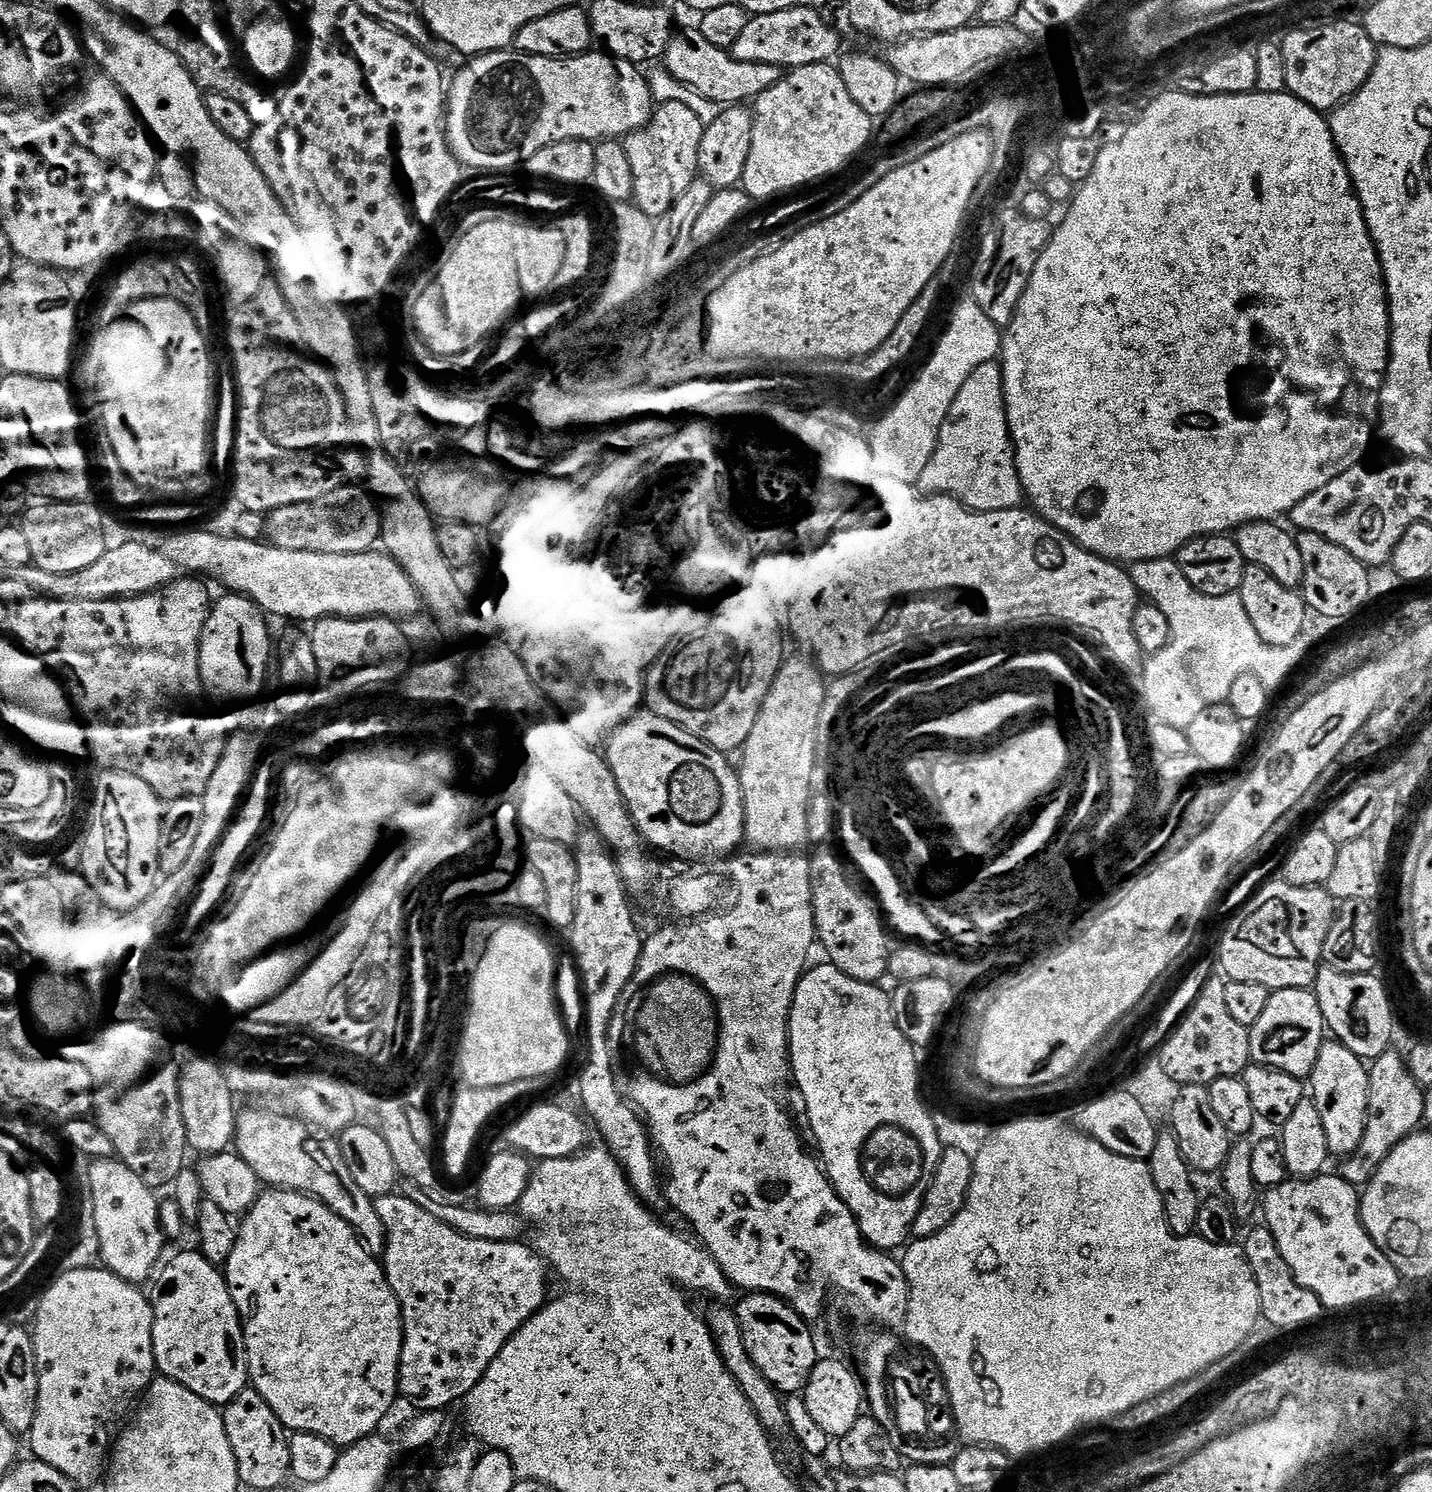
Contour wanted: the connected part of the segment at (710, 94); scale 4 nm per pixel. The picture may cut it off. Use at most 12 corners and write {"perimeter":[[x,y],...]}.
{"perimeter":[[677,31],[667,71],[718,106],[755,101],[778,64],[740,60]]}

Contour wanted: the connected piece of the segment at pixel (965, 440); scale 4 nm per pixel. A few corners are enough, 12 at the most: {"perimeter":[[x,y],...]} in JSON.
{"perimeter":[[995,359],[966,379],[918,483],[973,512],[1021,507]]}

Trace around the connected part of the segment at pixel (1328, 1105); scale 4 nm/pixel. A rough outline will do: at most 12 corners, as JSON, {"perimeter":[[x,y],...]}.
{"perimeter":[[1325,1042],[1310,1077],[1333,1157],[1358,1150],[1370,1068]]}

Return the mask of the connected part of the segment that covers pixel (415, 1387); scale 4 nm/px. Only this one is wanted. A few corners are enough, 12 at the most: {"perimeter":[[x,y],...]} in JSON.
{"perimeter":[[376,1200],[399,1395],[448,1410],[544,1307],[524,1242]]}

